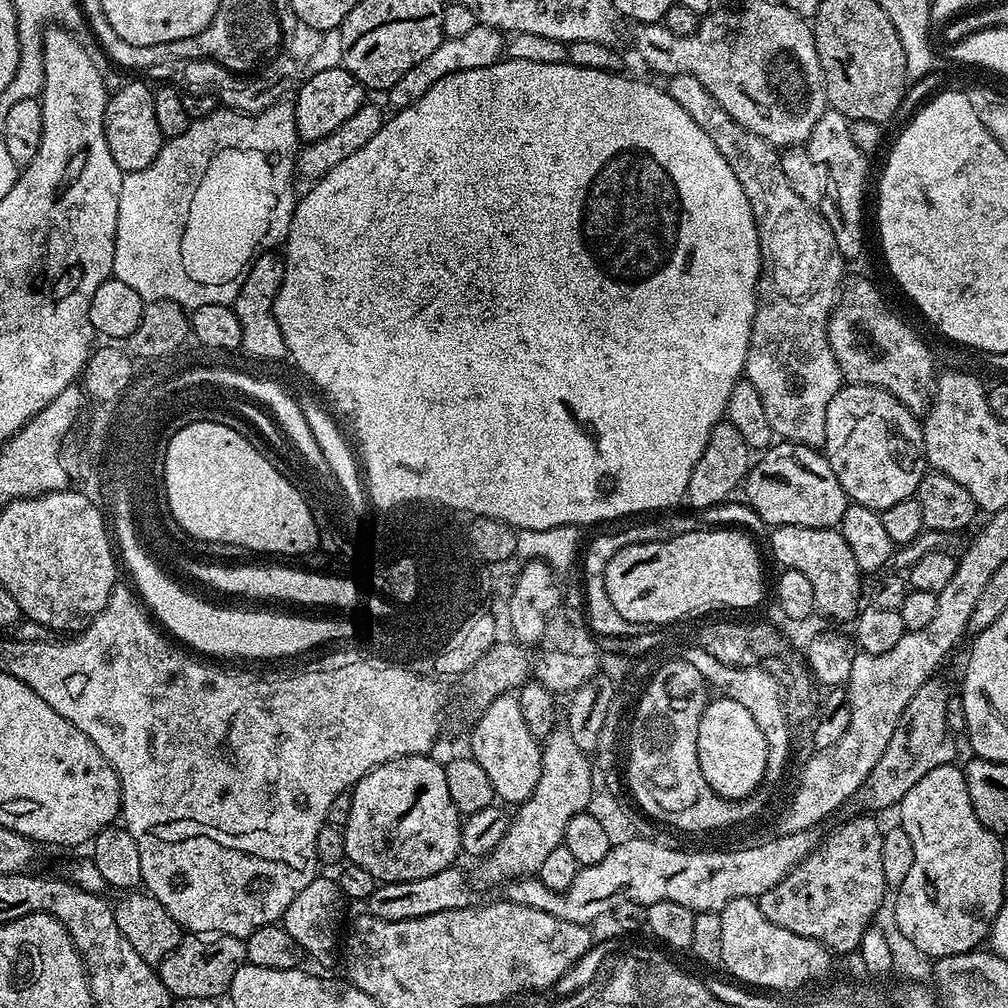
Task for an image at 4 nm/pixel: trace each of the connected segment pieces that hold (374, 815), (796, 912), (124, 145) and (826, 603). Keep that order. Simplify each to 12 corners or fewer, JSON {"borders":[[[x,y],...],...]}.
{"borders":[[[400,756],[351,789],[347,863],[377,882],[457,863],[444,764]],[[846,821],[774,890],[774,926],[855,953],[886,904],[884,832]],[[132,80],[108,97],[106,146],[137,172],[165,137],[153,89]],[[782,524],[768,544],[814,586],[816,612],[855,621],[862,573],[836,528]]]}

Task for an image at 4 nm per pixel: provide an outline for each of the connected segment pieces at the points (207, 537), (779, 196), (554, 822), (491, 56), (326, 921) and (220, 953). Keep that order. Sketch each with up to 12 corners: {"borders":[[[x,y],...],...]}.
{"borders":[[[240,431],[170,438],[167,508],[183,532],[307,557],[307,508]],[[690,74],[666,91],[750,202],[744,376],[781,441],[820,448],[842,387],[845,257],[777,145]],[[567,727],[534,794],[477,863],[477,885],[536,876],[588,807],[594,764]],[[477,24],[444,39],[387,88],[409,108],[434,82],[478,70],[504,53],[505,33]],[[318,874],[282,927],[324,972],[340,964],[346,897]],[[185,935],[158,965],[176,1000],[227,993],[247,959],[241,937]]]}

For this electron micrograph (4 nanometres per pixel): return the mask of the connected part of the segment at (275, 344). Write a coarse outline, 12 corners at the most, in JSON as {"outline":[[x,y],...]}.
{"outline":[[283,255],[253,260],[234,301],[240,348],[256,360],[288,356],[274,314]]}

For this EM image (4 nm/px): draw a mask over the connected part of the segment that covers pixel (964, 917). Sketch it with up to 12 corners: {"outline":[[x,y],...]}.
{"outline":[[963,767],[898,805],[914,866],[899,930],[933,958],[979,949],[1006,894],[1004,844]]}

